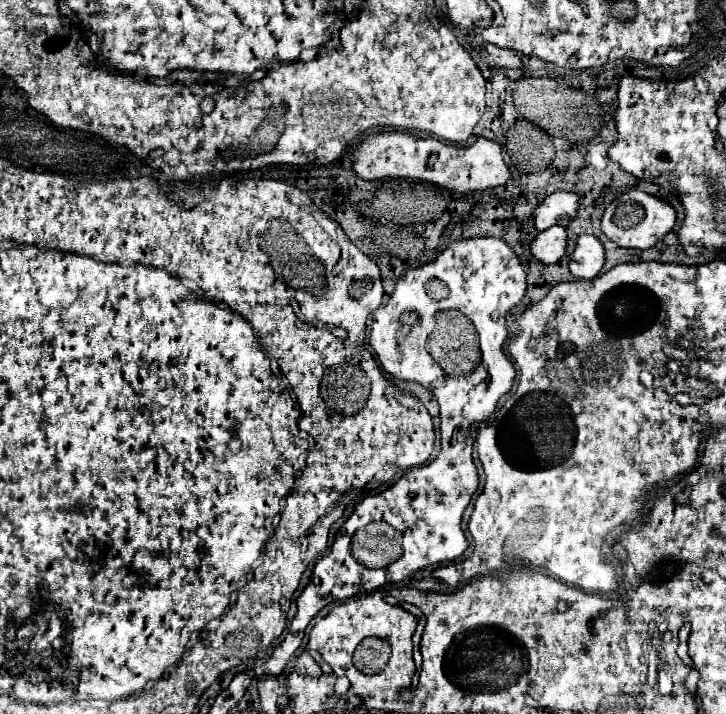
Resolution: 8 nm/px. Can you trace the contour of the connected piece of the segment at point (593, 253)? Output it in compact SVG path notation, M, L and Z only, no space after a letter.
M581 234L577 240L577 248L569 262L571 274L581 280L591 280L599 274L603 264L605 264L603 244L591 234Z

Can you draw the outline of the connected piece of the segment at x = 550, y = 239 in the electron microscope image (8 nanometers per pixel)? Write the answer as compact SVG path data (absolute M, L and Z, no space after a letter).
M551 226L537 234L531 244L531 252L543 264L557 264L567 252L567 232L563 226Z

